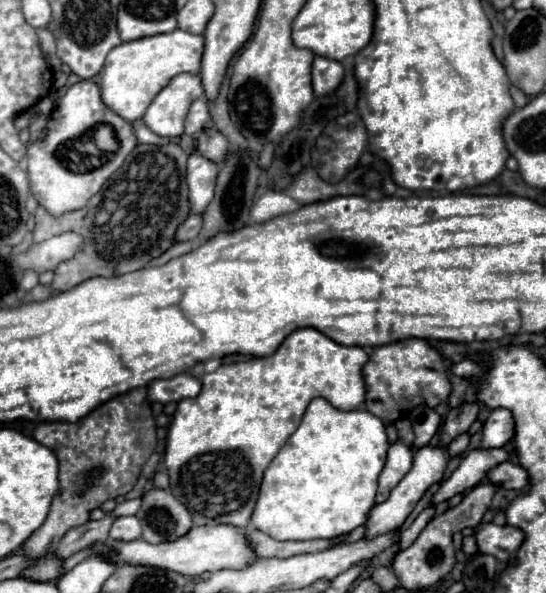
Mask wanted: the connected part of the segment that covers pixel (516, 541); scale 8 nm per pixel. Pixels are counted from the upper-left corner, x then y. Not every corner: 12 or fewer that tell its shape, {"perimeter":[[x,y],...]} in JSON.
{"perimeter":[[481,522],[475,540],[481,554],[505,562],[523,542],[523,530]]}

